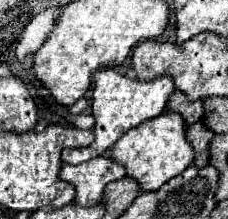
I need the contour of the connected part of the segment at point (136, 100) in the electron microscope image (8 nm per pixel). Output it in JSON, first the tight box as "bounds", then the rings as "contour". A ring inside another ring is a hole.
{"bounds":[62,69,174,165],"contour":[[[114,69],[96,71],[92,77],[92,115],[94,115],[94,143],[82,149],[64,149],[62,163],[80,165],[94,157],[104,155],[126,131],[138,127],[140,123],[154,119],[164,113],[166,101],[174,91],[174,83],[170,77],[158,77],[154,81],[138,81],[128,79]]]}

